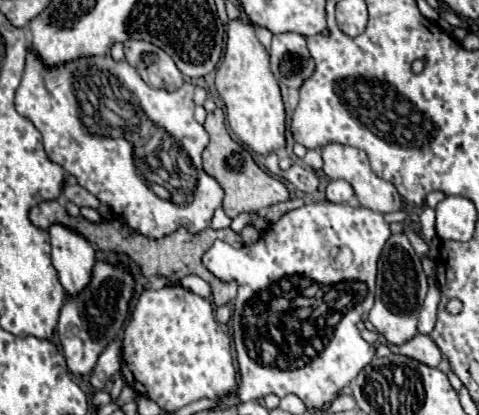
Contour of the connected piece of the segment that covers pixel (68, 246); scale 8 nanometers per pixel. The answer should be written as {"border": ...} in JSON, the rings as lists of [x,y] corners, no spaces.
{"border":[[[62,225],[50,227],[50,243],[52,263],[58,271],[64,291],[70,297],[82,293],[92,281],[92,269],[96,263],[94,247],[84,237],[64,229]]]}

